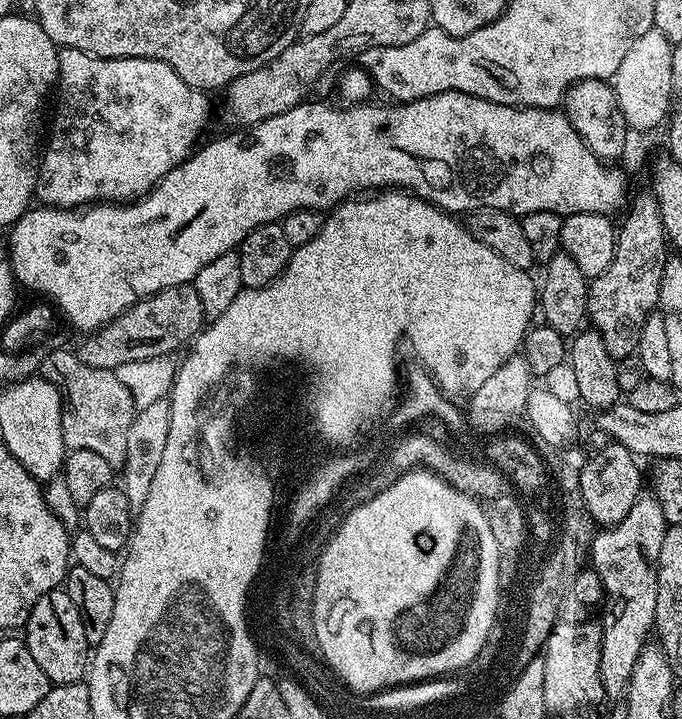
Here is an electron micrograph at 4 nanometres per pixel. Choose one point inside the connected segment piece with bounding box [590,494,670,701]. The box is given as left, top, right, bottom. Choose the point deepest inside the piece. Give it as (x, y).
(623, 555)

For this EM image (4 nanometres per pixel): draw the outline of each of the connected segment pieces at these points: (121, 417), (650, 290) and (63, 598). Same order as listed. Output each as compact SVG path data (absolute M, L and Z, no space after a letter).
M111 368L91 369L88 384L73 396L65 395L62 400L62 438L68 450L94 450L106 458L114 470L123 469L126 462L126 433L130 422L134 422L137 407L130 390L115 376Z
M651 190L637 196L635 193L623 216L624 221L618 224L610 266L606 266L602 274L591 277L588 286L588 320L617 360L630 358L635 353L642 326L646 326L646 318L653 315L660 303L660 283L666 259L666 237L655 193Z
M63 587L42 594L42 598L34 602L34 610L30 610L30 618L22 629L22 639L34 662L42 666L42 674L46 674L53 685L79 684L85 679L90 663L90 645L86 642L86 630L82 630L82 617Z

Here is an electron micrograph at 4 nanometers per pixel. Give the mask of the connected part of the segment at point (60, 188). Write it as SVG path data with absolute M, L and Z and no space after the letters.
M60 48L54 89L56 113L38 161L36 196L50 208L82 208L101 202L131 202L192 155L212 112L209 93L182 82L166 62L150 58L107 60L82 50Z

